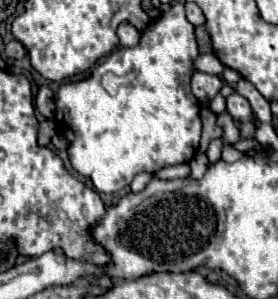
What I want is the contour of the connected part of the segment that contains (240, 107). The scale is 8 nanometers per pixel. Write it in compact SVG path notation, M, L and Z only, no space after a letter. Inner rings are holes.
M232 93L226 97L226 111L234 117L234 119L240 119L244 125L246 125L246 137L248 133L252 131L252 125L250 125L250 117L252 117L252 109L248 105L248 101L244 97L240 97L238 93Z

